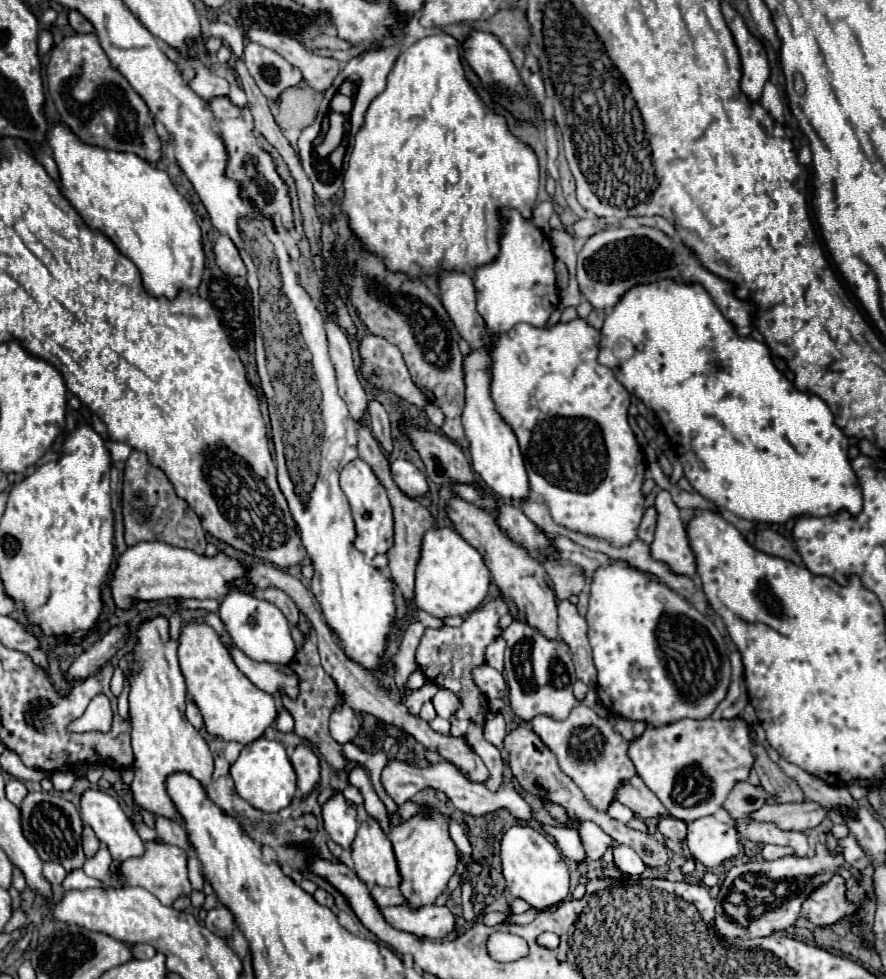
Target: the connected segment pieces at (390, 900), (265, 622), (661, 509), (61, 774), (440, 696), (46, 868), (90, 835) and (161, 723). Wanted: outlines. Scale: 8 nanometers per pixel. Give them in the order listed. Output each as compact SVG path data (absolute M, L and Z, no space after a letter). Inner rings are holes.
M373 887L371 897L377 905L403 905L403 895L397 887Z
M231 591L221 599L219 607L221 621L225 623L225 629L229 631L233 645L239 647L247 657L253 661L265 661L265 663L289 663L295 657L295 643L291 639L291 627L283 613L275 609L269 601L257 599L253 595Z
M663 490L657 495L655 507L657 507L657 529L655 539L649 545L651 557L663 561L671 573L687 575L693 579L697 575L695 555L689 547L685 525L669 491Z
M55 771L51 775L51 781L53 781L53 785L55 785L57 791L69 791L71 785L73 785L73 781L75 781L75 775L71 771Z
M439 689L437 695L433 697L433 705L435 705L435 711L437 711L439 717L449 719L461 707L461 701L459 701L459 697L453 691Z
M45 863L43 865L43 875L51 885L61 885L63 879L67 877L67 871L59 863Z
M89 825L83 829L83 849L85 849L87 859L93 857L97 853L97 849L99 849L99 839L95 837L95 833L93 833L93 829Z
M157 615L145 619L137 627L137 641L129 655L119 661L119 667L129 673L129 713L131 713L131 747L135 753L133 769L135 779L131 793L137 805L143 809L169 817L181 819L175 811L173 801L167 795L165 779L175 771L185 771L199 779L209 791L213 773L213 755L199 735L199 731L185 717L187 685L177 661L177 641L169 637L169 619Z

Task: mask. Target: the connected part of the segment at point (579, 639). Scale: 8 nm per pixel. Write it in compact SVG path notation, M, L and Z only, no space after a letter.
M559 601L559 637L571 651L577 679L581 679L589 687L595 687L597 671L591 661L587 623L585 617L577 613L577 607L571 601Z

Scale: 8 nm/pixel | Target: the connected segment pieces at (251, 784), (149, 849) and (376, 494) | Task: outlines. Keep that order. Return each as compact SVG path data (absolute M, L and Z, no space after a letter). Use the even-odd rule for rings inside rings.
M259 737L243 747L239 759L231 765L231 777L239 797L265 813L277 813L279 809L287 807L297 791L295 771L287 759L285 747L279 741L269 741L265 737Z
M159 839L145 841L145 853L141 857L129 857L121 863L121 877L129 887L145 887L165 905L173 905L179 897L191 895L191 883L187 879L187 853L177 845L167 845Z
M359 457L349 461L341 469L341 489L349 499L357 527L355 547L365 555L367 561L371 561L377 553L387 553L393 541L393 513L391 513L391 503L387 499L387 491L383 489L383 485L379 485L379 479L375 477L373 469Z

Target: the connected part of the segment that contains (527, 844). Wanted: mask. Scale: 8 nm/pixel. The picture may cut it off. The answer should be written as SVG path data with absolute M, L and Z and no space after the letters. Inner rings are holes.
M529 825L511 827L500 843L500 858L503 877L513 897L521 897L537 911L545 911L567 899L569 869L563 863L559 849L545 837L545 833L539 833Z

